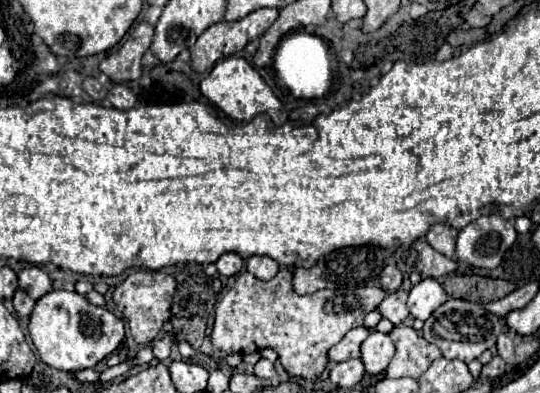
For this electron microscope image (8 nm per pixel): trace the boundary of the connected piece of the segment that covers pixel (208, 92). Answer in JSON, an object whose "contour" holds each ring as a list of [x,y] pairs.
{"contour":[[[227,57],[219,61],[213,71],[201,81],[201,93],[235,121],[251,121],[259,113],[269,113],[275,125],[283,125],[289,119],[287,109],[275,97],[271,87],[243,57]]]}

